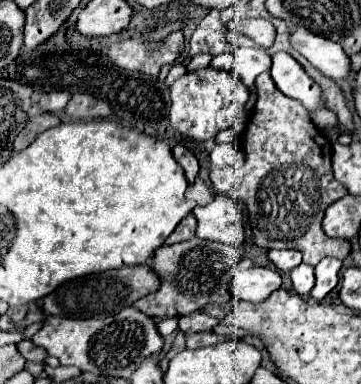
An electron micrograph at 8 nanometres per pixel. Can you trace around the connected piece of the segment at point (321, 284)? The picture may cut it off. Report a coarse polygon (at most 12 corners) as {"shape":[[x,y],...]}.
{"shape":[[325,257],[315,267],[313,299],[325,295],[339,281],[341,261]]}

